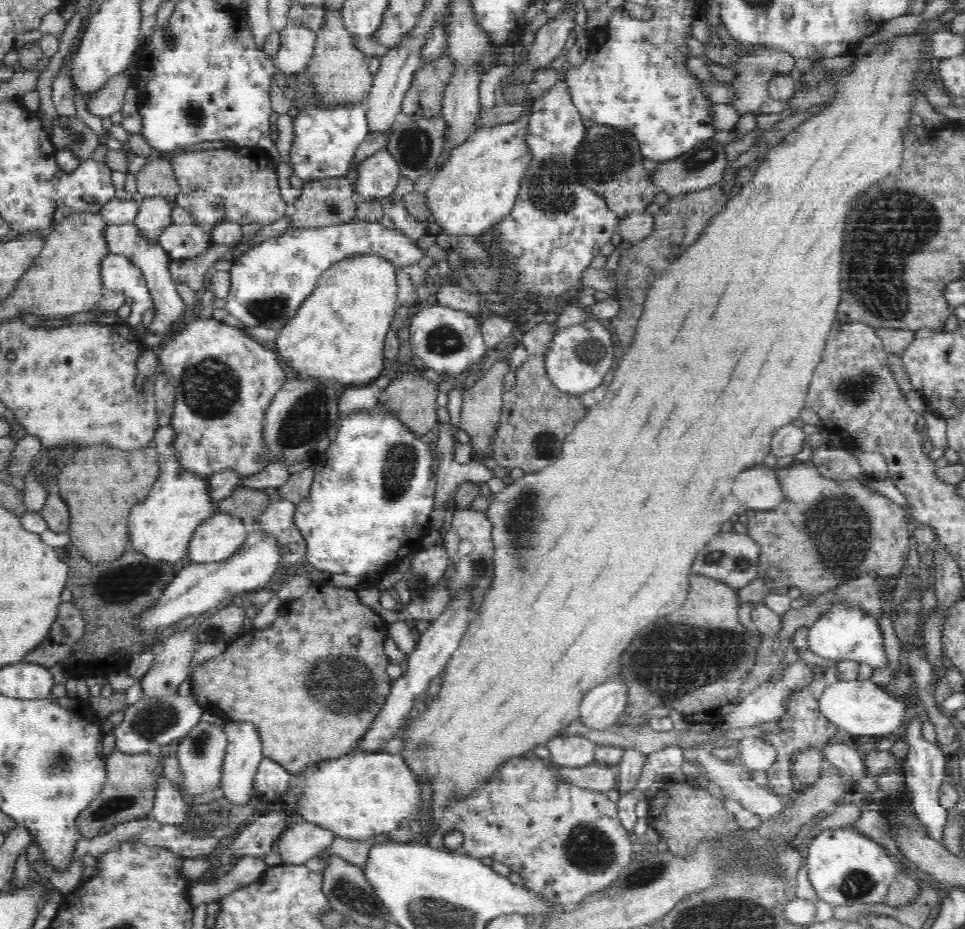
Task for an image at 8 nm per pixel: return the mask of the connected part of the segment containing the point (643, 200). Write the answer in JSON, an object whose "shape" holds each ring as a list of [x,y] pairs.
{"shape":[[[591,124],[576,151],[575,160],[578,160],[575,167],[579,183],[603,196],[608,208],[619,219],[631,212],[642,212],[654,202],[656,189],[646,171],[640,145],[628,132],[600,124]]]}

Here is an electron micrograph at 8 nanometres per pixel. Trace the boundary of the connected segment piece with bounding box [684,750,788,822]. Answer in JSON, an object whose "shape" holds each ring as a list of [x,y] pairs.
{"shape":[[[688,750],[684,756],[686,756],[686,760],[692,760],[692,762],[696,760],[698,766],[704,766],[704,768],[706,768],[706,774],[708,774],[708,776],[702,779],[703,782],[707,782],[707,778],[710,778],[710,781],[718,783],[718,785],[722,787],[726,798],[732,798],[738,801],[743,808],[754,812],[754,814],[760,818],[761,822],[766,822],[766,820],[770,820],[770,818],[776,818],[776,816],[780,816],[780,814],[786,810],[788,804],[784,803],[778,795],[771,793],[750,779],[742,765],[736,765],[734,762],[722,762],[722,759],[708,754],[706,750],[702,750],[702,752]]]}

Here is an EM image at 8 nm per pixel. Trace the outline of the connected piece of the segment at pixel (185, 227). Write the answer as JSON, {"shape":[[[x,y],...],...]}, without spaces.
{"shape":[[[171,223],[157,236],[157,242],[172,258],[172,262],[182,258],[196,258],[210,246],[211,233],[198,224]]]}

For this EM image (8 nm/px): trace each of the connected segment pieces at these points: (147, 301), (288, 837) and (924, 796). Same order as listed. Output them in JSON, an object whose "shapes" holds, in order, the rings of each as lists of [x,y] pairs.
{"shapes":[[[[108,253],[104,256],[100,275],[104,287],[111,291],[123,292],[126,298],[132,298],[131,313],[124,323],[132,328],[138,328],[142,316],[153,308],[150,289],[146,285],[144,275],[126,256]]],[[[303,821],[290,824],[278,839],[278,852],[286,864],[305,864],[328,848],[337,836],[317,824]]],[[[910,713],[910,715],[912,715],[910,722],[902,730],[909,744],[909,750],[904,760],[903,775],[907,788],[911,789],[911,807],[914,808],[915,815],[919,817],[919,820],[922,820],[924,828],[927,828],[925,835],[939,841],[947,823],[947,810],[938,801],[940,786],[944,782],[946,757],[942,753],[940,745],[931,745],[923,737],[921,728],[924,717],[918,717],[916,713]]]]}

